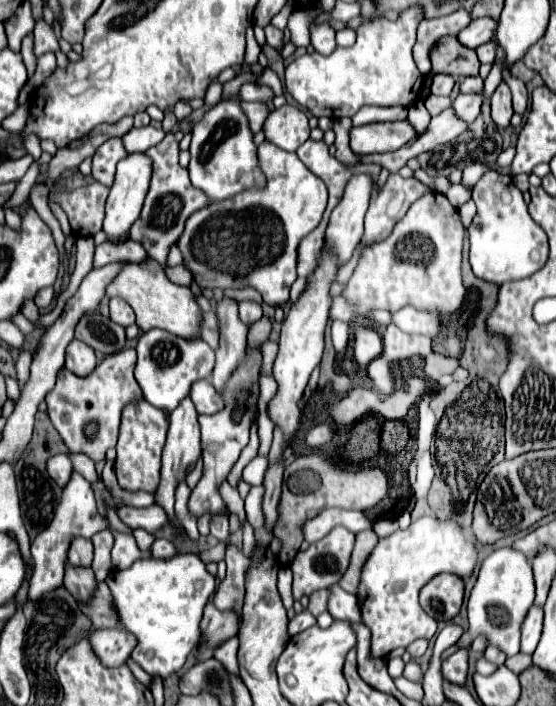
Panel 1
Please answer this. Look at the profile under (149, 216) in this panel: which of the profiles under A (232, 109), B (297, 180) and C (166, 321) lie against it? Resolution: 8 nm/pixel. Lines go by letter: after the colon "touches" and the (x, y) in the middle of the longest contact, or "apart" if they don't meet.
A: touches (196, 187)
B: touches (188, 217)
C: touches (157, 261)

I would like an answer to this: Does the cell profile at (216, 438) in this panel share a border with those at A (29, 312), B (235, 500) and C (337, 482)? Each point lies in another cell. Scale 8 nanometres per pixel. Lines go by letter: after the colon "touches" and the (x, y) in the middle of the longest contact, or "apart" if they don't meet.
A: apart
B: touches (221, 495)
C: apart

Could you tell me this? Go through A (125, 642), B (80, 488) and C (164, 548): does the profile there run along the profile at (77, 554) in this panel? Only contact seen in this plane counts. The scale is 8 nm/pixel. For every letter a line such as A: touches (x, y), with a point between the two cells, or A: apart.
A: apart
B: touches (71, 541)
C: apart

